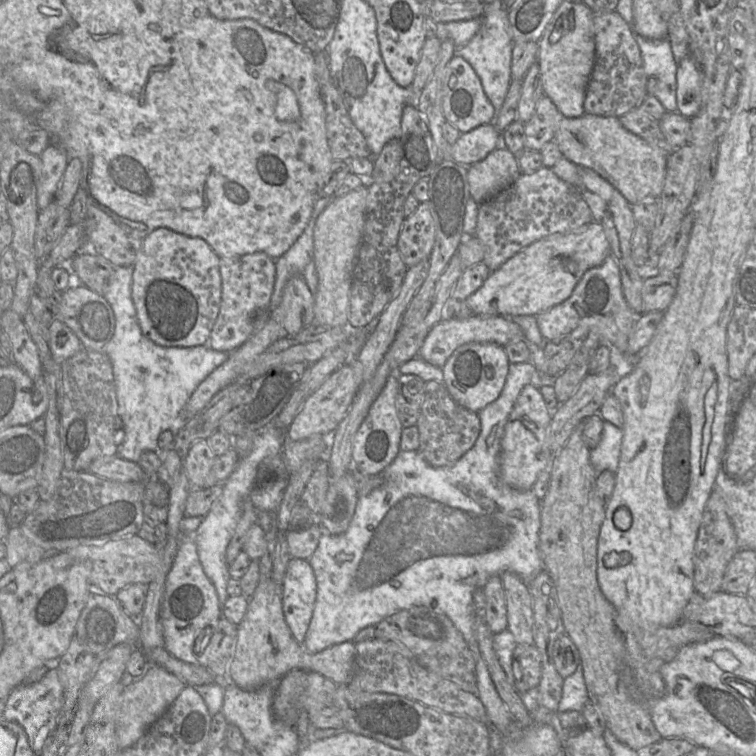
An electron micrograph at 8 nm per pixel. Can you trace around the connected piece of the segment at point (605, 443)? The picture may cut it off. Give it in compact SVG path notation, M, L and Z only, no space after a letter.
M603 420L602 438L598 445L590 450L590 461L596 472L596 477L599 473L607 470L616 474L621 455L621 447L623 440L623 429L618 428L612 423Z

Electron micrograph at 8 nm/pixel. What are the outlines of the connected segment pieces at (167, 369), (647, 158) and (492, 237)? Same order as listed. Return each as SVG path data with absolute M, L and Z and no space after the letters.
M116 266L101 295L110 304L114 317L113 336L103 351L109 357L115 382L117 412L124 438L117 447L117 456L138 462L144 451L153 451L162 460L158 446L159 435L174 429L185 405L197 386L218 366L230 352L216 351L208 345L193 347L164 347L155 344L141 331L131 295L133 266Z
M587 114L564 117L554 137L564 157L593 169L610 182L630 204L657 200L667 172L668 154L628 131L615 116Z
M542 166L531 174L521 172L517 180L490 200L479 205L476 236L484 248L483 261L492 271L531 243L555 233L569 233L594 221L591 209L577 186L560 179Z

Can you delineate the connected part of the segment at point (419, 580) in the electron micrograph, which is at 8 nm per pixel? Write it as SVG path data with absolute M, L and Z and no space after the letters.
M530 360L521 363L510 363L505 384L498 398L477 412L481 427L475 444L453 465L446 467L432 467L420 456L418 451L400 450L391 464L381 473L384 478L383 484L372 490L368 495L358 497L355 512L347 530L340 535L331 535L323 532L315 552L309 560L307 560L313 569L317 583L317 594L313 615L305 639L302 643L302 646L308 653L316 654L333 645L344 642L352 642L357 633L363 628L376 626L384 618L404 609L412 607L427 607L434 611L443 613L453 622L455 627L462 634L473 654L476 664L478 697L486 709L491 729L496 730L501 736L504 736L505 741L517 740L522 735L524 728L518 724L508 706L499 696L488 671L486 662L480 652L475 633L475 620L480 612L477 611L473 604L473 593L476 589L483 588L486 582L493 576L501 576L505 572L512 572L518 575L525 583L529 583L545 569L539 550L541 500L537 498L532 489L516 490L511 488L503 482L500 476L499 456L505 425L521 390L528 384L538 389L542 386L540 372L536 369L534 364Z

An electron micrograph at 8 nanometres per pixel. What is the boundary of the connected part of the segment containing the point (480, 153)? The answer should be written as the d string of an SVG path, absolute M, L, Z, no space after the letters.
M493 123L480 125L461 133L457 141L449 146L449 157L459 164L471 166L497 148L499 137L500 131Z

